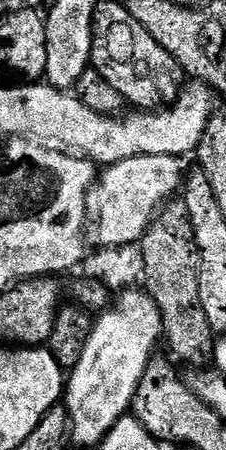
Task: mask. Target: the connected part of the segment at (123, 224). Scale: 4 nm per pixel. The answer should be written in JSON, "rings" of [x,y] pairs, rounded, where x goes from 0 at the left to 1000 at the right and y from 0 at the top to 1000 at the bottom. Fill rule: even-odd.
{"rings":[[[633,342],[575,356],[509,360],[438,389],[398,431],[398,476],[425,482],[425,529],[447,549],[615,538],[655,513],[655,496],[699,469],[801,420],[796,351],[739,342]]]}

